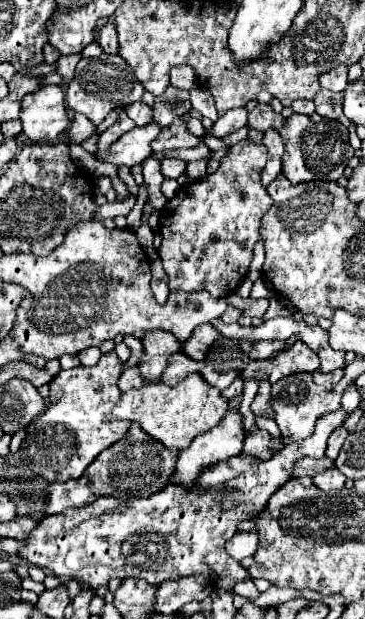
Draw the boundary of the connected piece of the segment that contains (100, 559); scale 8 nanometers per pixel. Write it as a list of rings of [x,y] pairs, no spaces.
[[[343,409],[323,415],[315,423],[313,435],[291,441],[269,461],[237,455],[217,463],[201,473],[195,489],[167,485],[167,489],[139,501],[101,497],[91,505],[49,515],[27,535],[19,557],[57,577],[81,579],[101,597],[107,593],[111,577],[133,577],[145,579],[149,585],[159,585],[167,579],[203,575],[215,589],[233,589],[237,581],[249,579],[249,573],[227,555],[225,541],[235,535],[241,521],[257,517],[265,509],[267,499],[289,481],[297,459],[325,457],[329,435],[341,427],[345,419],[347,411]]]

